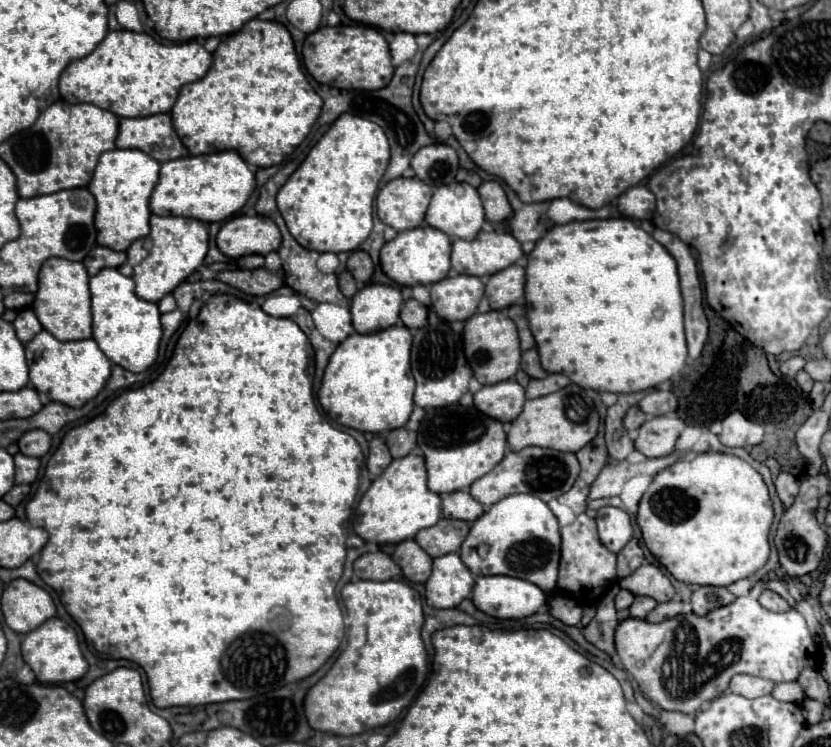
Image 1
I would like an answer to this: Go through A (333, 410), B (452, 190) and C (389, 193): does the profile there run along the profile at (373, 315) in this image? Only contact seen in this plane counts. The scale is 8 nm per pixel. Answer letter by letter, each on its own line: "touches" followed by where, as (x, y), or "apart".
A: touches (377, 331)
B: apart
C: apart

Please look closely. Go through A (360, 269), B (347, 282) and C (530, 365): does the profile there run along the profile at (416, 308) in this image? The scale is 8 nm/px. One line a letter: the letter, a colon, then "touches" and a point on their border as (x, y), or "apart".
A: apart
B: apart
C: apart

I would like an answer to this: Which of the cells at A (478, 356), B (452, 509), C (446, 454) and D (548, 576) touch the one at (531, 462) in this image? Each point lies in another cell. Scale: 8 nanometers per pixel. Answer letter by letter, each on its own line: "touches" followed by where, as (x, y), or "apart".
A: apart
B: touches (476, 499)
C: touches (489, 470)
D: touches (518, 493)

